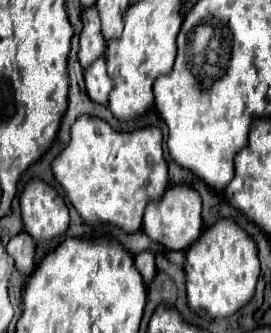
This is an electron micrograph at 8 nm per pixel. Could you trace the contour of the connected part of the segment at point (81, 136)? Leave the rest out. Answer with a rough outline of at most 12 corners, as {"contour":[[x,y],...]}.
{"contour":[[79,116],[53,176],[87,224],[137,232],[169,186],[161,130]]}

